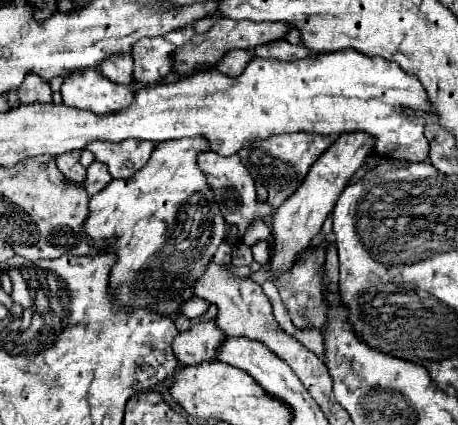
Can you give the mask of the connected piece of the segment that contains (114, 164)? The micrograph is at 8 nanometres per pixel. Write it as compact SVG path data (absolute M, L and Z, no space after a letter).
M125 140L125 144L109 144L109 142L93 142L87 146L95 154L95 160L109 166L109 174L113 178L129 178L143 164L147 164L149 154L153 152L153 144L145 140Z

